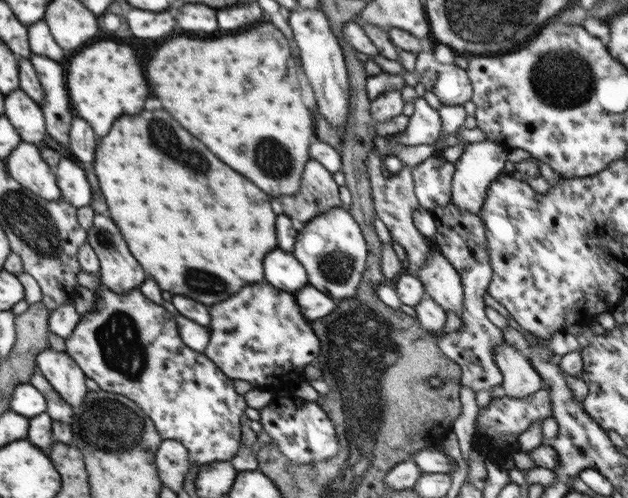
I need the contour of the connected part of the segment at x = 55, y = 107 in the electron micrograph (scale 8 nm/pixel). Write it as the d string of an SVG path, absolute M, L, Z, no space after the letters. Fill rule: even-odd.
M32 54L29 59L45 94L41 108L47 134L62 145L70 145L70 121L74 120L68 109L62 65L48 56Z

